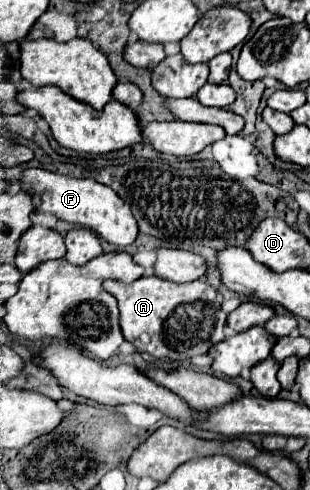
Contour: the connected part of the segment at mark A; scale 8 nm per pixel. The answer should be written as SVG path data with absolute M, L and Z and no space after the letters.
M141 276L131 284L105 280L103 288L117 298L123 336L127 342L135 344L141 354L153 358L169 356L171 360L183 362L189 356L205 354L209 346L225 338L223 326L227 314L215 302L215 290L209 290L203 280L175 284L157 276Z

